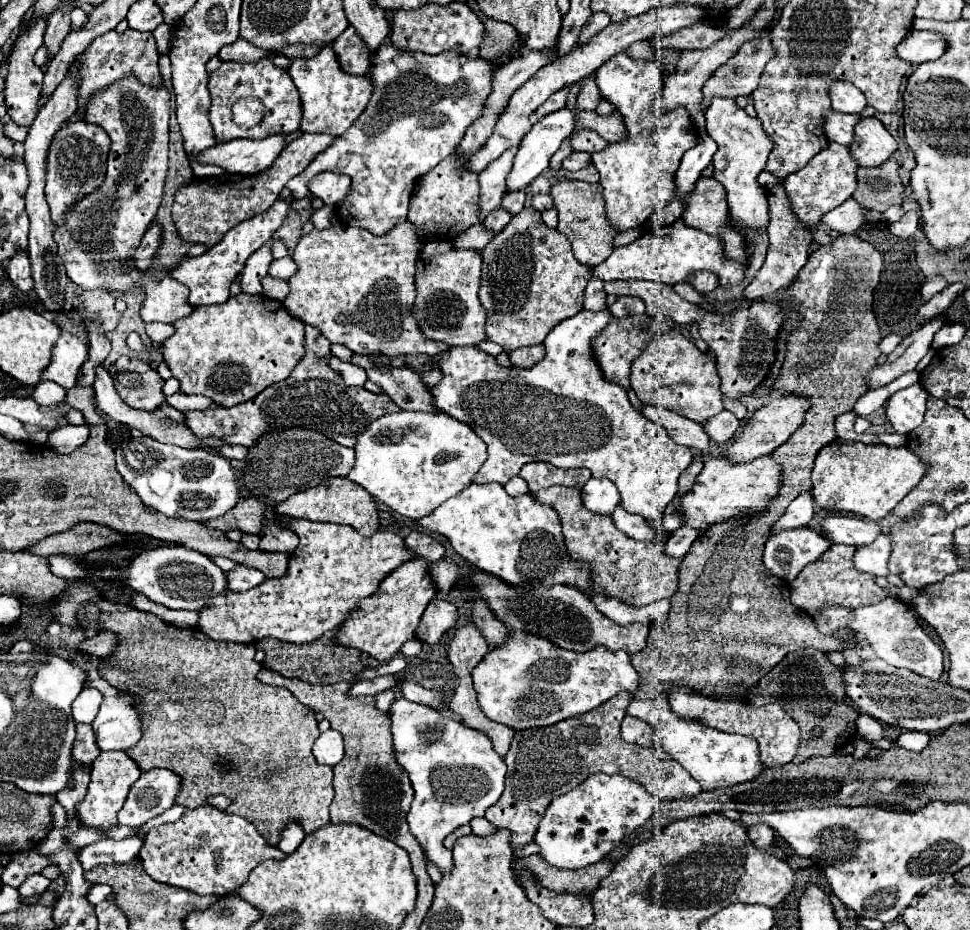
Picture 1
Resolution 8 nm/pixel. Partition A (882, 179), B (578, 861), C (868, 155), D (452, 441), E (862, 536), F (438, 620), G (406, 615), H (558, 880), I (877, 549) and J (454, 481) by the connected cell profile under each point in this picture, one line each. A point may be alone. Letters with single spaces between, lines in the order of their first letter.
A
B
C
D J
E
F
G
H
I

